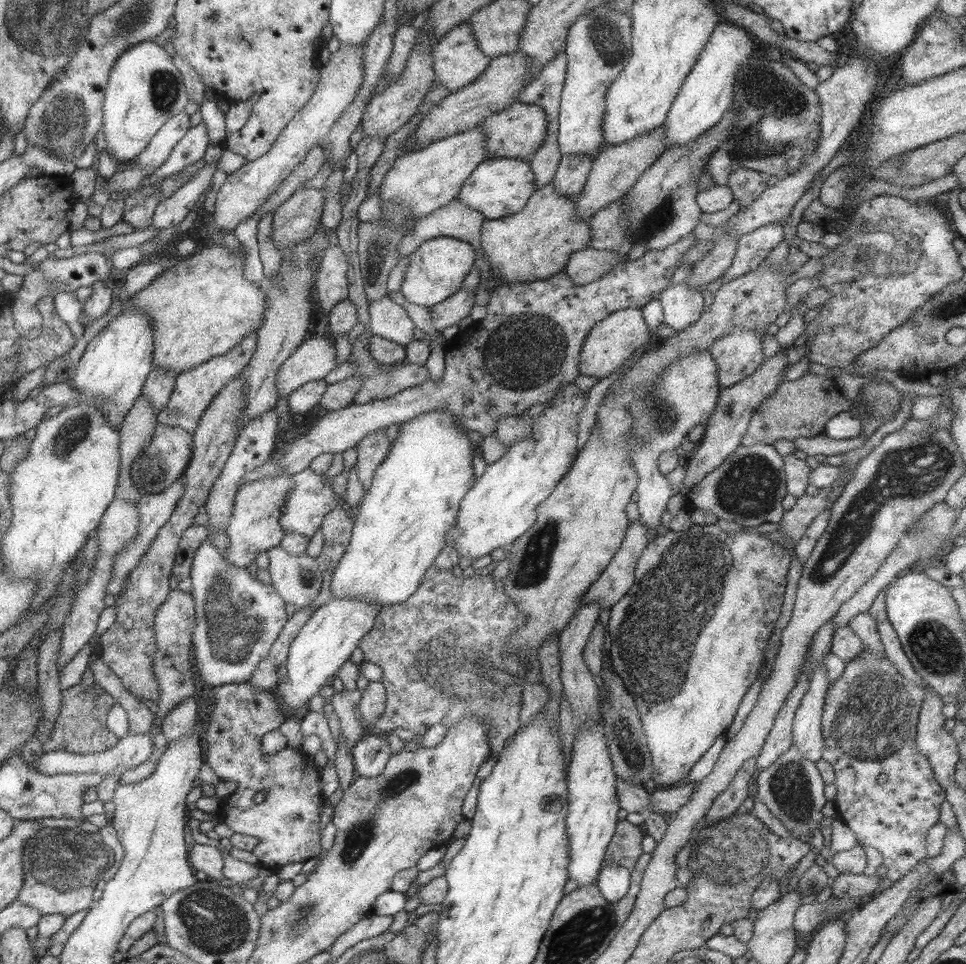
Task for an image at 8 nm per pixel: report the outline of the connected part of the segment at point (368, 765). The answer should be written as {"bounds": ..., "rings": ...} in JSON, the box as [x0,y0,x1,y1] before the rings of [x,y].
{"bounds":[349,733,391,778],"rings":[[[366,733],[349,752],[355,772],[365,778],[379,776],[391,755],[384,735],[371,736]]]}

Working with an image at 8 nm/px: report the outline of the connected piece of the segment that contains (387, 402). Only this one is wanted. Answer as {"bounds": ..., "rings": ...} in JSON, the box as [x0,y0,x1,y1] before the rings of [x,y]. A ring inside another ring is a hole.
{"bounds":[240,232,697,484],"rings":[[[691,232],[661,250],[644,252],[639,260],[618,263],[590,284],[573,285],[559,272],[545,280],[511,282],[493,289],[485,317],[457,333],[454,338],[458,349],[444,353],[445,366],[437,380],[427,379],[418,387],[401,390],[387,398],[373,399],[366,404],[352,403],[341,410],[326,412],[305,435],[285,441],[281,454],[275,452],[275,458],[243,476],[240,484],[279,473],[297,474],[318,454],[342,453],[356,447],[358,440],[370,432],[391,424],[400,425],[414,416],[436,410],[450,412],[459,426],[483,436],[479,445],[481,457],[490,465],[507,449],[498,439],[498,420],[520,414],[534,404],[546,403],[563,384],[573,381],[580,374],[580,350],[589,329],[611,312],[631,307],[640,309],[656,299],[681,265],[683,252],[697,241]],[[475,368],[481,370],[479,380],[471,378],[471,370]]]}

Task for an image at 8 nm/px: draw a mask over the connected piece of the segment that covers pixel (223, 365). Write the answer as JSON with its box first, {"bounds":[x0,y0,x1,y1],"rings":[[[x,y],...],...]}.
{"bounds":[156,331,256,433],"rings":[[[252,331],[241,339],[241,343],[233,347],[229,352],[218,357],[210,358],[202,364],[198,364],[186,371],[176,375],[173,391],[169,396],[167,404],[156,414],[156,421],[169,426],[177,425],[179,428],[192,433],[198,425],[200,416],[207,409],[210,401],[217,392],[224,388],[225,384],[239,375],[244,366],[250,361],[256,349],[256,332]]]}

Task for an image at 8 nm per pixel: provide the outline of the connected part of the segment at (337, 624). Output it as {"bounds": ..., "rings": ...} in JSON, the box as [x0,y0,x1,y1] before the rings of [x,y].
{"bounds":[273,597,380,714],"rings":[[[339,597],[331,598],[315,609],[290,644],[285,664],[287,679],[279,681],[273,689],[285,714],[304,714],[309,698],[318,694],[319,687],[325,684],[329,676],[337,676],[341,665],[358,647],[359,639],[369,632],[380,607],[367,599]]]}

